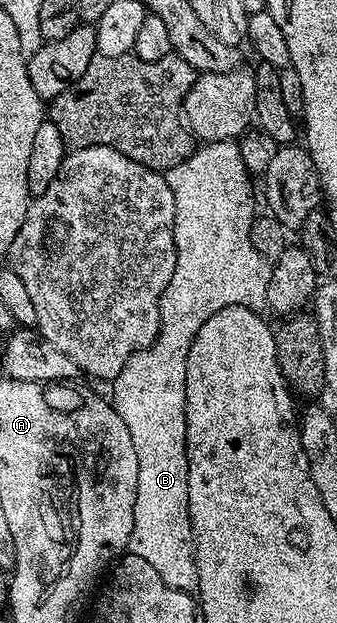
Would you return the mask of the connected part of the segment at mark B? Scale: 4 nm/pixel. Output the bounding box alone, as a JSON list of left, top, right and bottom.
[112,140,272,594]

